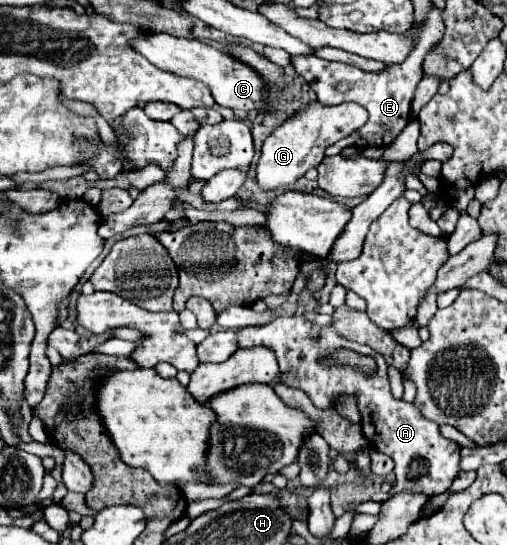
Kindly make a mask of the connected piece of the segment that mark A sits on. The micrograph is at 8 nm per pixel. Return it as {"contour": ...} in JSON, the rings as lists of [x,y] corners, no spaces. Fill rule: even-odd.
{"contour":[[[300,316],[278,318],[264,326],[242,328],[238,330],[238,348],[252,348],[252,346],[266,346],[276,354],[280,366],[280,380],[292,388],[304,390],[314,406],[318,408],[332,408],[332,398],[338,392],[354,394],[358,398],[358,408],[362,414],[362,430],[370,444],[374,444],[380,452],[388,454],[396,468],[396,482],[389,491],[390,496],[410,492],[410,494],[426,494],[429,498],[446,492],[459,474],[461,447],[454,441],[444,438],[438,430],[438,424],[426,420],[414,404],[404,400],[396,400],[390,394],[388,374],[386,374],[386,360],[374,352],[370,346],[350,342],[338,336],[330,326],[322,330],[320,340],[312,340],[308,336],[312,324]],[[336,350],[352,350],[356,354],[364,354],[376,360],[376,370],[372,374],[362,372],[348,364],[334,364],[324,366],[320,360]]]}

